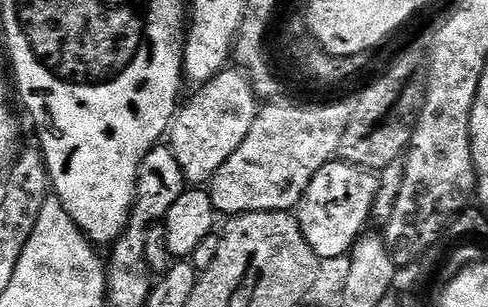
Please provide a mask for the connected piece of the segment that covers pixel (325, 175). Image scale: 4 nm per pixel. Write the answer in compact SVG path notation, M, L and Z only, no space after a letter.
M343 161L327 163L325 167L318 169L318 173L314 173L310 185L304 190L304 196L300 198L298 218L302 233L306 237L306 245L314 249L317 260L340 259L343 255L345 258L351 252L356 240L365 234L367 227L364 226L369 226L374 197L378 193L379 184L379 178L368 168Z

